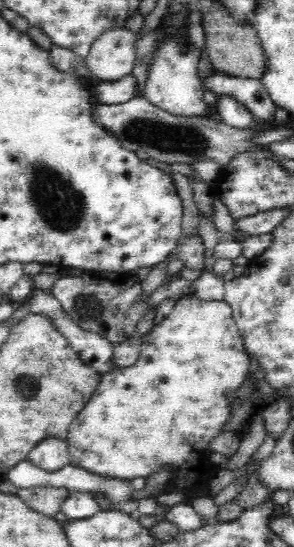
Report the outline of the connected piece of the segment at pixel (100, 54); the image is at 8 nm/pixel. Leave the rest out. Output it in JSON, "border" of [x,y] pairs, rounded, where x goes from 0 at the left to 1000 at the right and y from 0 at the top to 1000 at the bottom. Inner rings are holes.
{"border":[[[429,51],[361,57],[330,69],[289,106],[327,150],[408,148],[442,139],[463,113],[466,64]]]}

